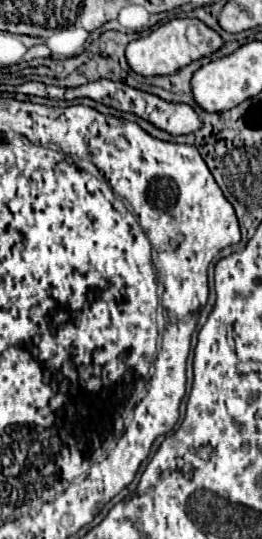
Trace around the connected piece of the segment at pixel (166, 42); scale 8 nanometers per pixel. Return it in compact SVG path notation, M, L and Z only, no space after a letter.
M171 19L159 29L155 29L151 35L135 39L127 45L127 61L129 67L143 75L143 77L153 77L153 75L171 75L177 69L189 65L195 59L207 57L213 51L221 47L221 37L217 31L207 27L199 19Z

